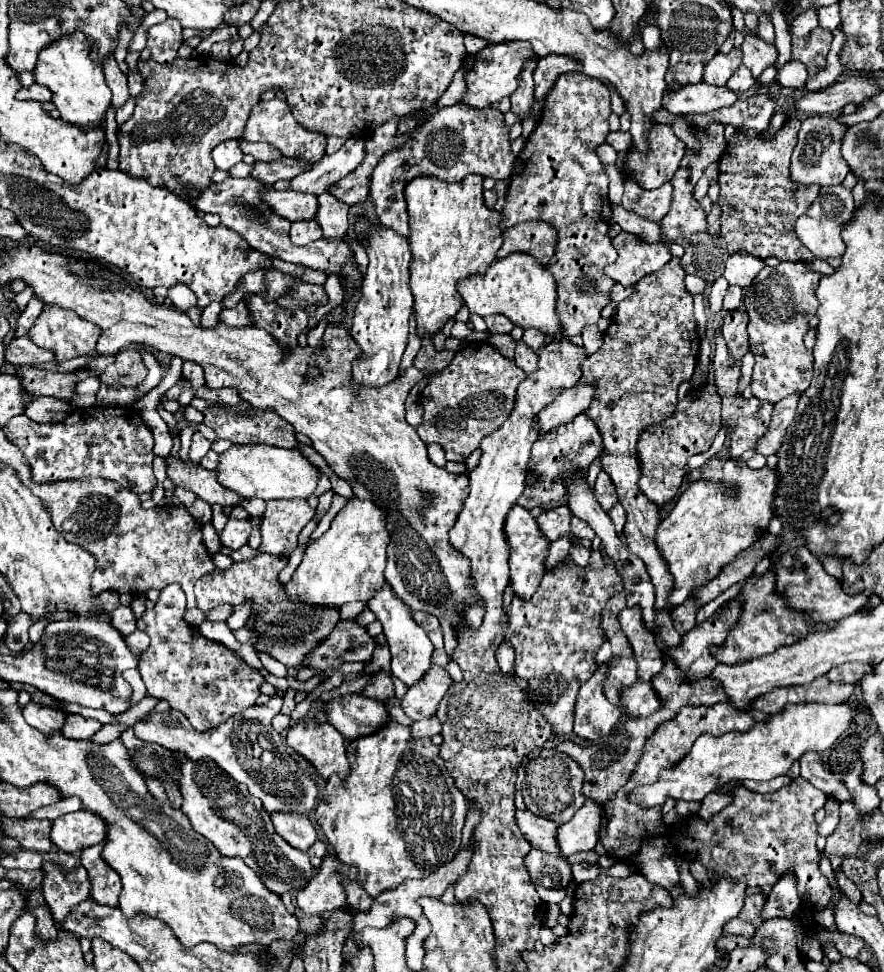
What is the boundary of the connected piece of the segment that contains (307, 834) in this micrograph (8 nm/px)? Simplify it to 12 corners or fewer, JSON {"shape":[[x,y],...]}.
{"shape":[[271,815],[275,831],[295,849],[309,851],[317,833],[307,815]]}

